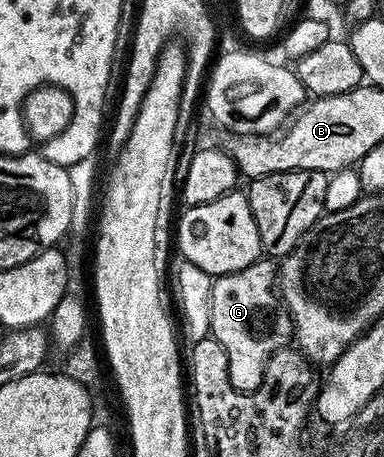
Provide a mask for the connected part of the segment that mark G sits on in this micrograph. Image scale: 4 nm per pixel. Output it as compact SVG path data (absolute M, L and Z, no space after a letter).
M258 260L237 274L219 275L212 283L210 334L226 352L230 384L244 394L251 394L260 387L264 382L264 368L272 355L285 349L294 338L292 315L283 309L276 310L278 298L274 287L277 282L277 267L271 261Z

